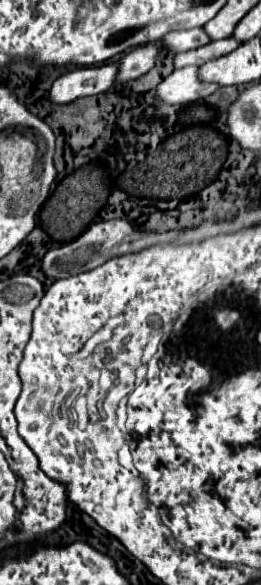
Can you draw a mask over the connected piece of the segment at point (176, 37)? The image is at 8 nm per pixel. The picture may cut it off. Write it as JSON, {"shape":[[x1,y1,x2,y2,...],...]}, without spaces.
{"shape":[[193,28,193,30,179,30,179,32,169,32,163,38,165,46,177,52,187,52,199,46,205,46,211,42,211,38,205,34,203,28]]}

